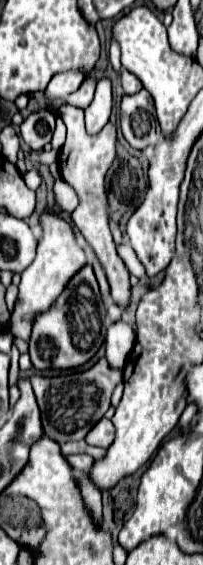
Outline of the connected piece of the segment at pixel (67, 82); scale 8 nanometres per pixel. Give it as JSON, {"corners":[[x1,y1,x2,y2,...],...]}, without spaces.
{"corners":[[63,72,59,76,53,76,45,89,46,101,65,99,71,92,75,92,83,84,85,76,83,72]]}

